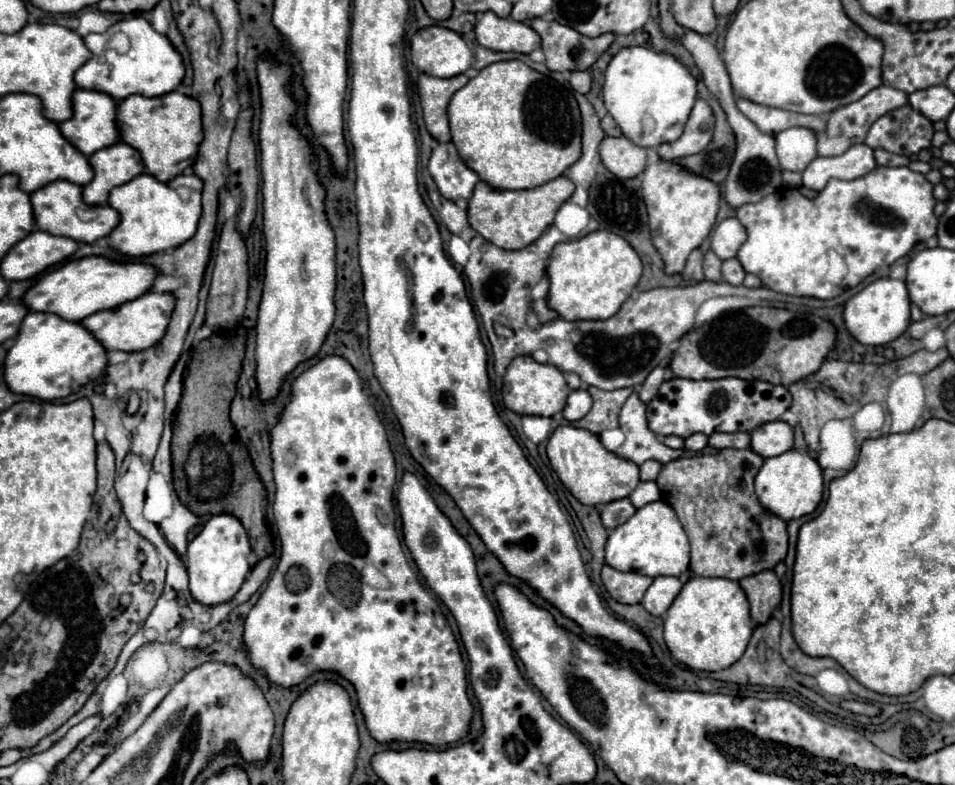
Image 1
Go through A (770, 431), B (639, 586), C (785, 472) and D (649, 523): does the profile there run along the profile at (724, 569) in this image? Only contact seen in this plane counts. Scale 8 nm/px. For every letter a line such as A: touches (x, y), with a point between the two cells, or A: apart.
A: touches (757, 453)
B: apart
C: touches (755, 491)
D: touches (683, 529)

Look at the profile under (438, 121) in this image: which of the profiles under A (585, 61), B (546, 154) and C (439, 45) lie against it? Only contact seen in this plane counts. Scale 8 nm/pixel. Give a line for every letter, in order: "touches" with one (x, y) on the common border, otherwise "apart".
A: apart
B: touches (449, 103)
C: touches (441, 77)

